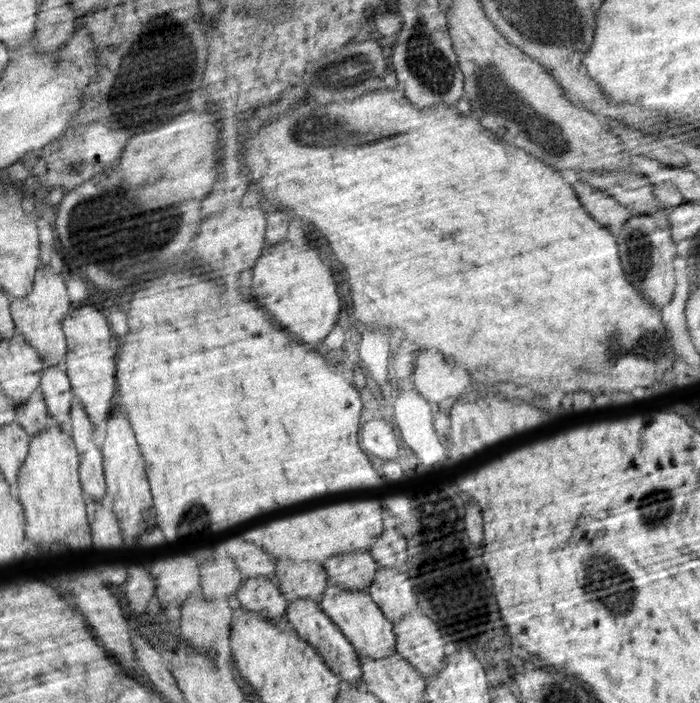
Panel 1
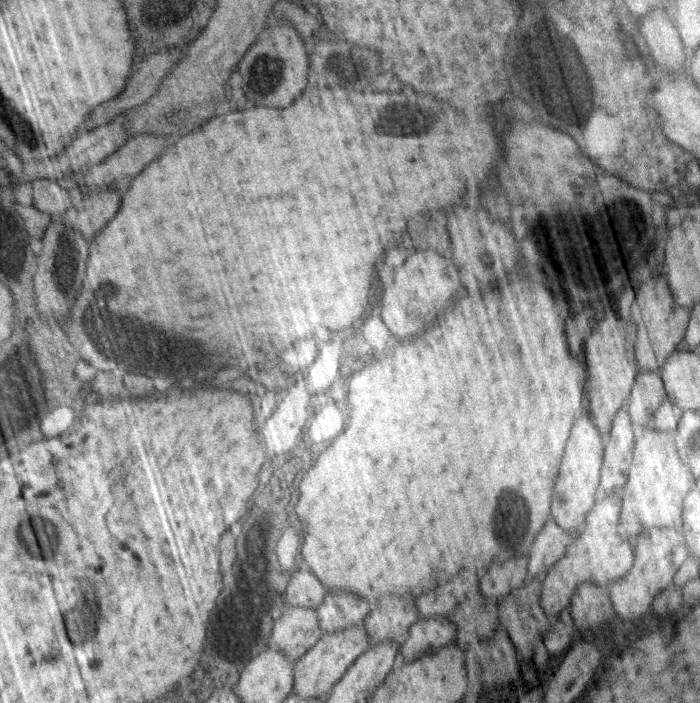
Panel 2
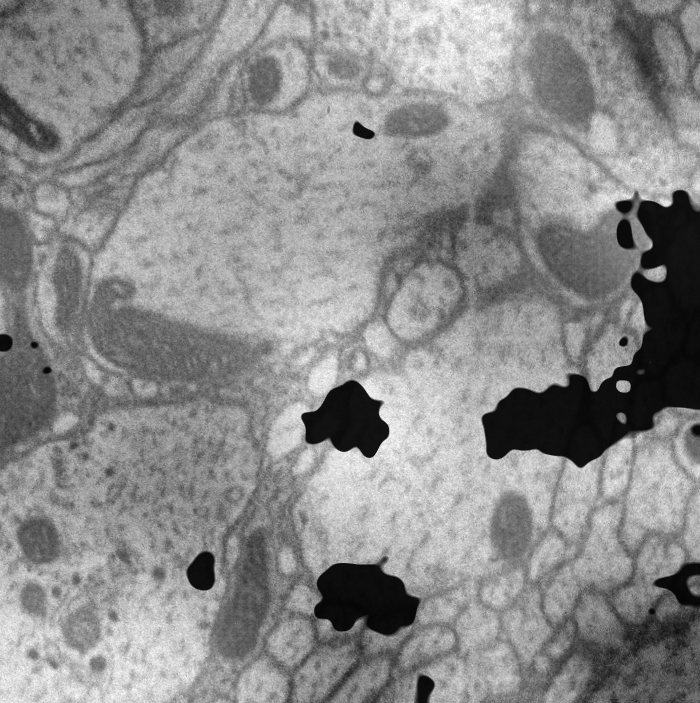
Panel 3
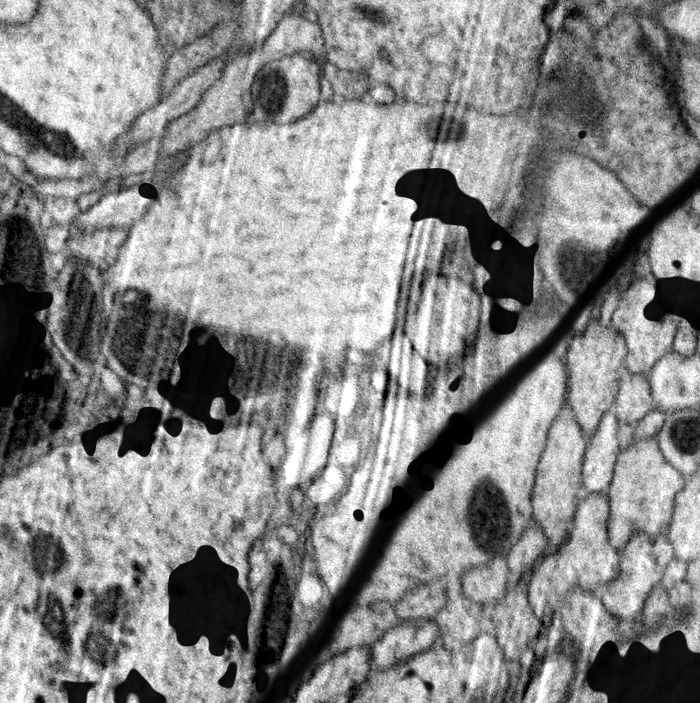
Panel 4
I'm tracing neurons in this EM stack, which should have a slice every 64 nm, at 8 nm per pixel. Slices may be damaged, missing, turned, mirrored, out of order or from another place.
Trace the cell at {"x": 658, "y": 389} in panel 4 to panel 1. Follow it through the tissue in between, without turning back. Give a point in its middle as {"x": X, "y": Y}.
{"x": 14, "y": 368}

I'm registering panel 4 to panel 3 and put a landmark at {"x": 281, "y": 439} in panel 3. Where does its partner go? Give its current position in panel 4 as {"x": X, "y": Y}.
{"x": 301, "y": 455}

